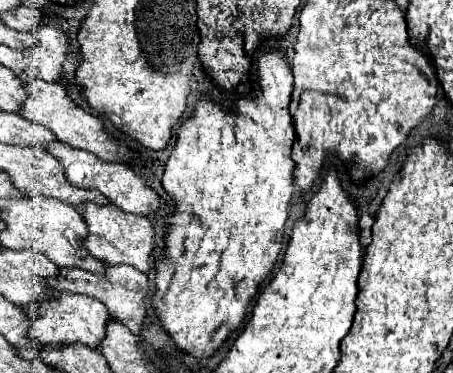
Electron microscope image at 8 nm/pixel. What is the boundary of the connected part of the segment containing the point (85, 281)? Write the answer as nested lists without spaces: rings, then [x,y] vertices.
[[[106,266],[104,274],[94,274],[78,268],[62,268],[62,274],[56,276],[56,280],[48,280],[48,284],[52,284],[52,288],[56,290],[88,294],[100,300],[108,308],[108,314],[118,322],[122,322],[126,328],[130,328],[134,334],[142,330],[142,322],[146,316],[144,296],[148,292],[148,276],[132,266]]]

